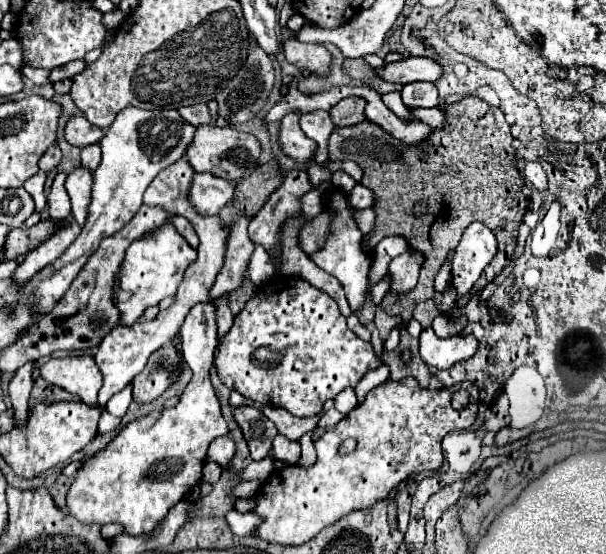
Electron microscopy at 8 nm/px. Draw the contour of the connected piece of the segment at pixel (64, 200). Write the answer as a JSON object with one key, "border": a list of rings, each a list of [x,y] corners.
{"border":[[[57,173],[55,179],[53,179],[53,187],[51,187],[51,193],[47,195],[47,201],[49,201],[49,215],[53,221],[65,221],[71,217],[71,203],[69,203],[69,195],[63,187],[67,179],[67,173]]]}

